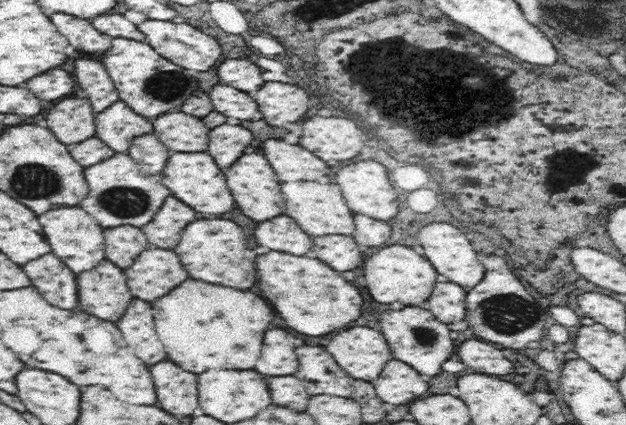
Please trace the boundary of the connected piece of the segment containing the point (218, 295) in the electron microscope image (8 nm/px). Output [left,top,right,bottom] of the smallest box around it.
[152,279,274,373]

